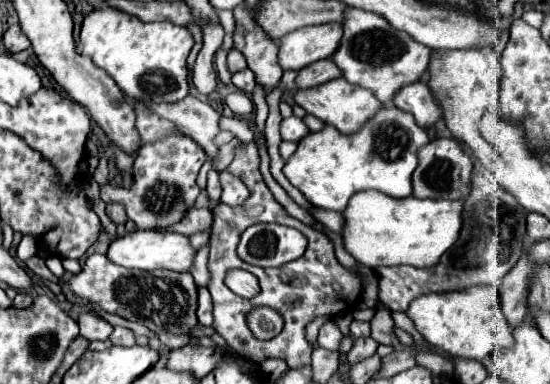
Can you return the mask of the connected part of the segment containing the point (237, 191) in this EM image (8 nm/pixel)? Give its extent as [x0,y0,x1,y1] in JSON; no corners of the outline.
[220,171,250,205]

